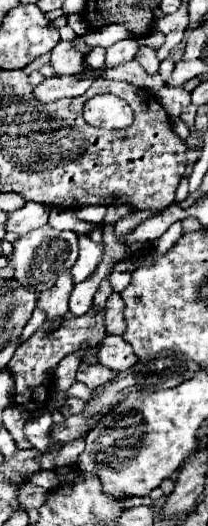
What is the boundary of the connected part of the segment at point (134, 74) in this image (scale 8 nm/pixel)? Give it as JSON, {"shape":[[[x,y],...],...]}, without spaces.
{"shape":[[[129,61],[129,65],[119,65],[119,67],[113,67],[113,69],[101,69],[94,70],[89,66],[77,73],[75,77],[88,77],[91,74],[97,74],[102,79],[119,79],[119,81],[129,81],[137,87],[145,87],[145,89],[151,89],[153,93],[159,91],[163,87],[163,79],[159,75],[151,77],[145,73],[145,69],[137,63],[137,61]]]}

